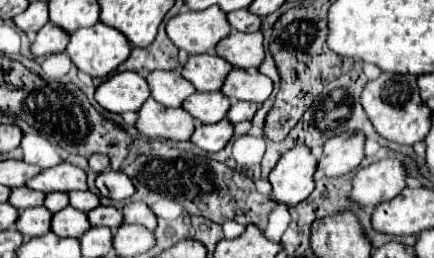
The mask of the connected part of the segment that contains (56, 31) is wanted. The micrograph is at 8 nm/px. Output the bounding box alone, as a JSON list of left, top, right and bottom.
[32,23,70,57]

